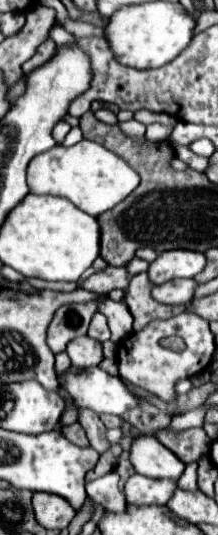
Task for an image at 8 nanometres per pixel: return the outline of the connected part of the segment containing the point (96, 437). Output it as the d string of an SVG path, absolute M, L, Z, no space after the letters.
M79 408L79 424L85 428L87 436L89 436L89 442L91 446L101 454L105 452L111 444L105 440L105 426L99 418L97 412L93 410L87 410L87 408Z

